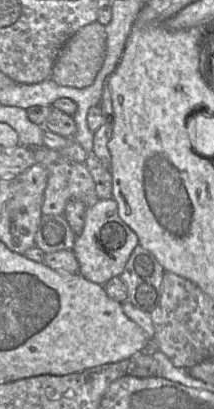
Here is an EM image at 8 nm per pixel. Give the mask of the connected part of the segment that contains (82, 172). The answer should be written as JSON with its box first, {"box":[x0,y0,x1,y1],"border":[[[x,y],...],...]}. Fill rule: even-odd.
{"box":[26,145,99,215],"border":[[[44,145],[41,146],[41,147],[26,147],[26,148],[31,148],[31,151],[34,155],[35,163],[41,164],[48,171],[47,185],[46,185],[46,188],[44,190],[44,196],[43,196],[42,207],[41,207],[42,215],[63,215],[66,204],[70,201],[73,201],[73,200],[81,201],[85,205],[86,208],[91,207],[98,202],[99,198],[98,198],[96,191],[95,191],[94,181],[93,181],[93,179],[92,179],[92,177],[91,177],[91,175],[90,175],[90,173],[89,173],[89,171],[88,171],[88,169],[87,169],[87,167],[85,166],[84,163],[78,163],[78,162],[70,161],[67,158],[60,155],[58,151],[49,149],[49,148],[45,147]]]}

